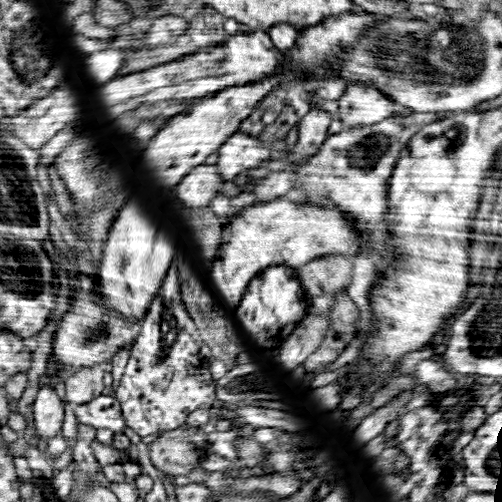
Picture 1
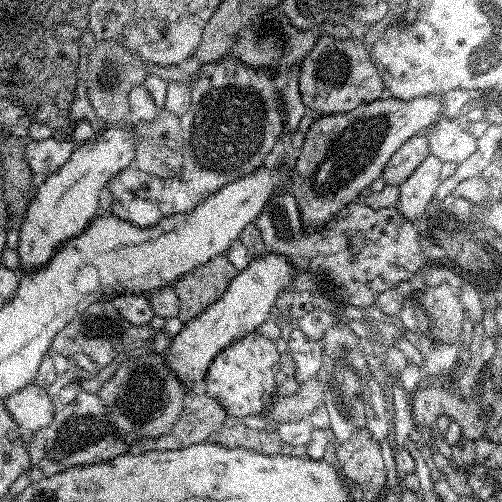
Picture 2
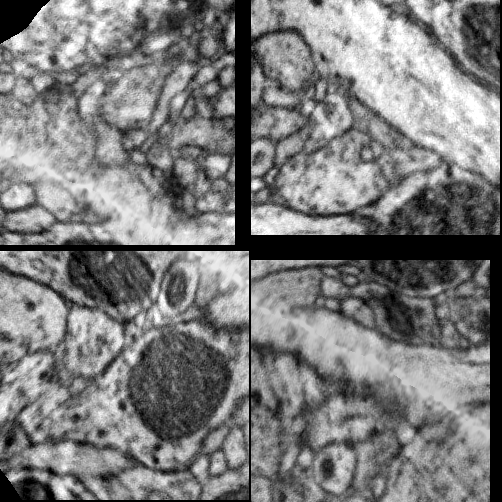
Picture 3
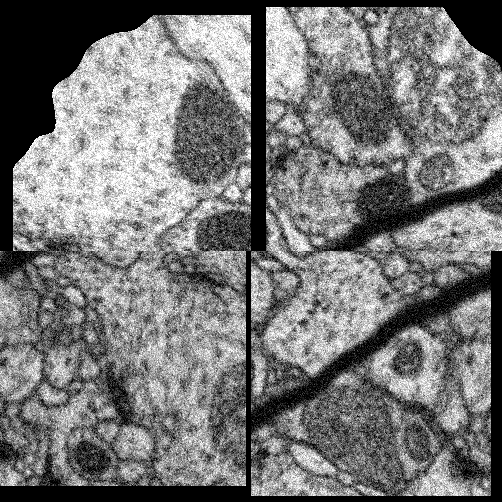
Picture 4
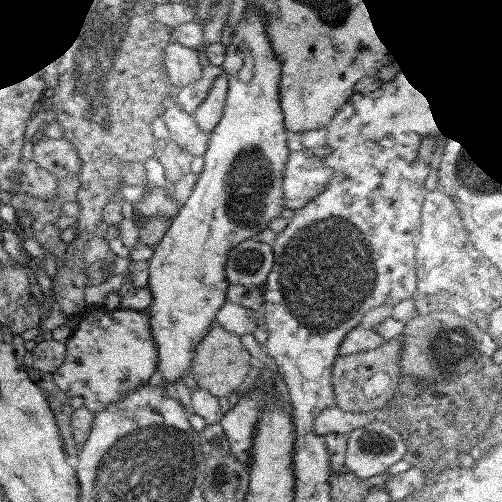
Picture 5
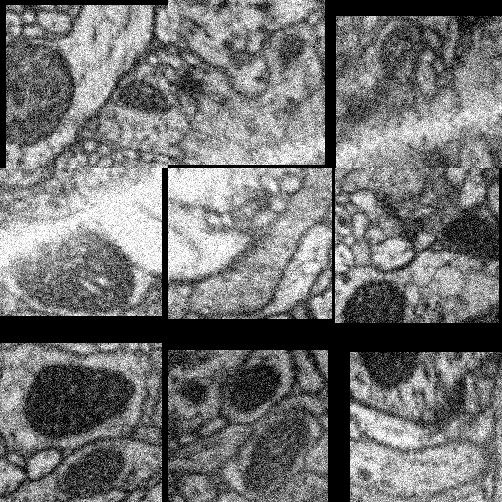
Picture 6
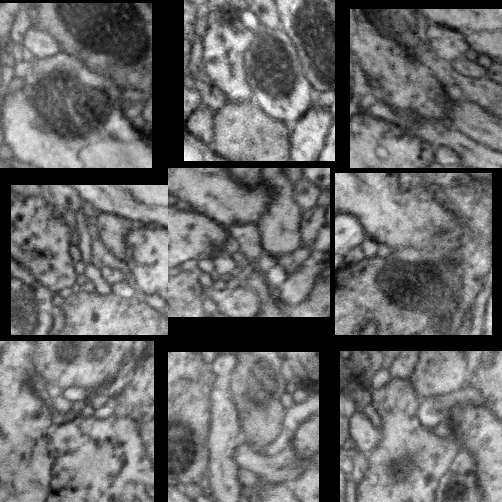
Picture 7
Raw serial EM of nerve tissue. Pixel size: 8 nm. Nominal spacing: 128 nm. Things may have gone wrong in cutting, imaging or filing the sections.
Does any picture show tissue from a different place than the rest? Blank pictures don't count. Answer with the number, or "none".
4

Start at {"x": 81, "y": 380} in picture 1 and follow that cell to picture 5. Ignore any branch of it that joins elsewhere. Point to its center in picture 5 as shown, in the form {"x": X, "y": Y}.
{"x": 206, "y": 115}

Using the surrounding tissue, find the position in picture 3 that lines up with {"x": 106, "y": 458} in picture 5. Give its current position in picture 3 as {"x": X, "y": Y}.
{"x": 431, "y": 185}

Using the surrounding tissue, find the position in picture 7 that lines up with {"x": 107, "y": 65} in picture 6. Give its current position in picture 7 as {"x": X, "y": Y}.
{"x": 34, "y": 362}

